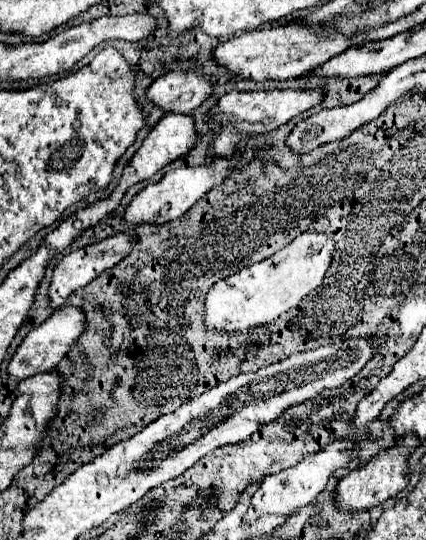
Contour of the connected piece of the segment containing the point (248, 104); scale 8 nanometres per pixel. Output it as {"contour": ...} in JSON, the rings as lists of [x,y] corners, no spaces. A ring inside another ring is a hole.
{"contour":[[[268,89],[268,91],[226,93],[224,97],[220,97],[218,105],[210,111],[214,117],[212,119],[214,141],[210,145],[212,155],[232,155],[242,141],[278,129],[280,125],[288,123],[292,117],[322,103],[322,99],[324,99],[322,89]]]}

